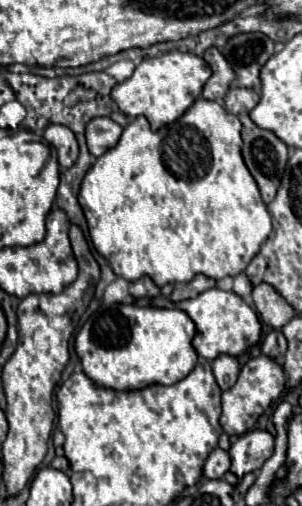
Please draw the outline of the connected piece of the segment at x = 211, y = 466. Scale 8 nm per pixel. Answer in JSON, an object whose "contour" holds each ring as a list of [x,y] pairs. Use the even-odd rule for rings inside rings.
{"contour":[[[214,448],[210,452],[210,456],[204,462],[204,470],[202,470],[202,480],[218,480],[222,478],[230,468],[230,456],[226,450],[222,448]]]}

